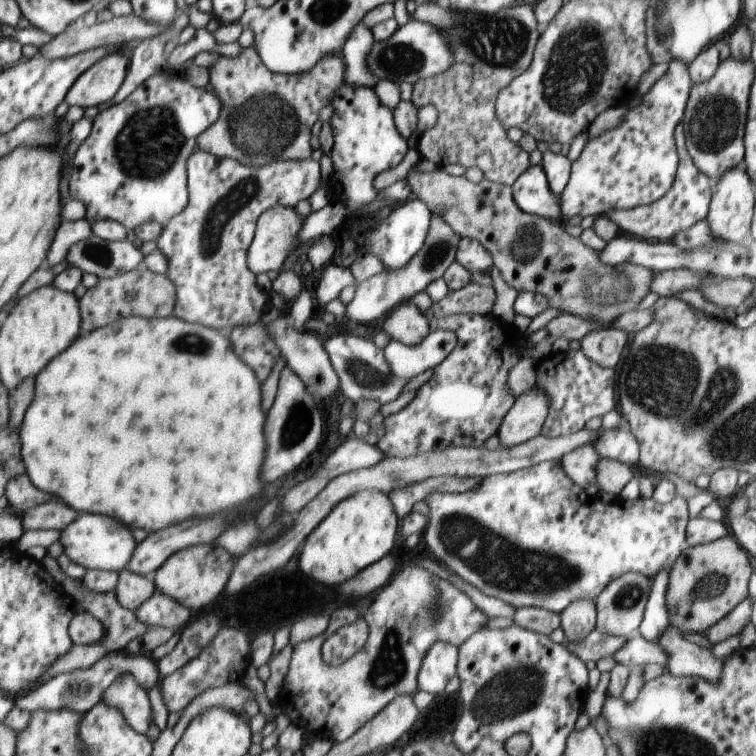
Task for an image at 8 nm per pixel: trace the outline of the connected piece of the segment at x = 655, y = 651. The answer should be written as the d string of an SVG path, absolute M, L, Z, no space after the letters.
M636 633L627 637L625 642L611 654L611 657L616 664L621 664L628 669L653 662L663 667L667 664L665 650L659 644L649 642Z

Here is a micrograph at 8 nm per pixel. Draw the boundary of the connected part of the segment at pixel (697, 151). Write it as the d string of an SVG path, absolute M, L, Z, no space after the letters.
M728 56L717 62L717 68L709 80L690 84L679 124L686 133L687 152L693 158L694 165L713 182L743 158L748 92L754 71L751 58L739 60L738 57Z

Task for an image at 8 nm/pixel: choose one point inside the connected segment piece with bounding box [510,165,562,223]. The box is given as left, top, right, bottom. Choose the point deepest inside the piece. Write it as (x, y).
(530, 192)

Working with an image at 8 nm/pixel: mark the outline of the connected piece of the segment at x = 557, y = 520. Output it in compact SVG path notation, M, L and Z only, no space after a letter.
M554 460L540 462L515 472L484 476L475 488L459 494L445 492L433 492L431 494L429 492L429 496L423 502L429 508L429 516L428 523L420 535L421 539L449 573L456 574L461 580L465 580L465 582L477 588L479 592L499 598L499 600L503 600L515 609L535 607L554 613L565 610L575 600L593 601L601 594L602 589L607 584L610 584L613 579L617 579L618 576L625 575L626 572L639 572L643 576L651 576L653 579L653 576L661 572L663 568L668 569L683 551L686 524L689 522L686 501L681 498L675 497L667 503L659 503L652 498L643 499L638 496L630 501L618 499L612 504L604 504L597 496L591 498L581 487L573 484L566 472L563 472L561 461Z

